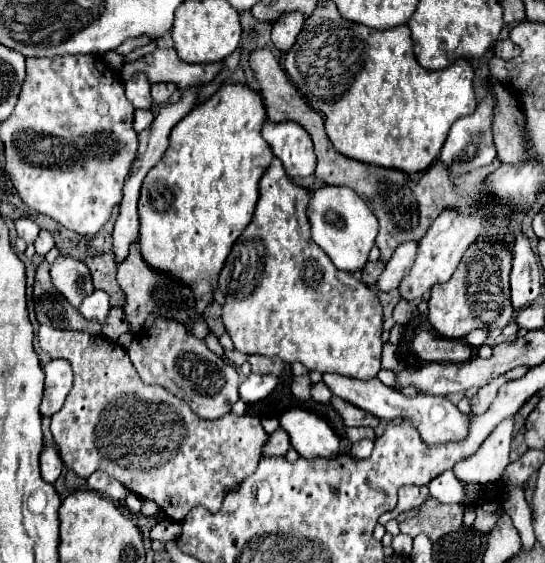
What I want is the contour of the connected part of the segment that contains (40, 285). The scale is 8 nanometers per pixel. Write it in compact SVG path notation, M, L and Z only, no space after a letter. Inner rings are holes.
M46 261L38 265L38 271L36 271L34 305L36 305L38 323L44 323L56 329L68 329L68 331L88 331L90 335L96 335L96 331L100 329L98 323L90 323L82 319L82 315L52 285L50 265Z

